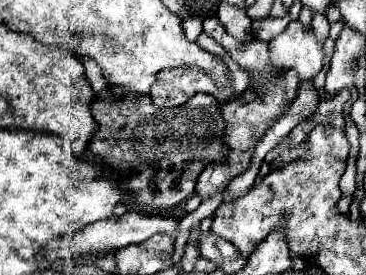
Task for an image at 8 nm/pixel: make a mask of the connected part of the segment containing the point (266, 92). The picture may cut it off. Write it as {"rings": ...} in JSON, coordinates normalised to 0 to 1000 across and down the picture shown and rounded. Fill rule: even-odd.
{"rings":[[[566,62],[555,76],[555,113],[582,135],[593,156],[604,156],[615,171],[615,185],[675,258],[686,258],[686,309],[691,324],[708,331],[702,360],[691,360],[686,375],[658,375],[658,345],[642,345],[631,353],[615,382],[604,382],[604,411],[609,411],[609,433],[620,447],[615,462],[615,498],[609,498],[609,520],[631,542],[648,542],[648,549],[675,549],[675,535],[697,535],[713,498],[724,491],[724,476],[790,396],[790,382],[806,367],[811,353],[811,324],[817,324],[817,280],[806,258],[784,258],[779,273],[746,273],[746,251],[740,251],[740,229],[735,229],[735,171],[724,149],[713,142],[691,142],[686,156],[664,164],[653,156],[642,135],[631,135],[615,98],[598,84],[593,62]]]}

